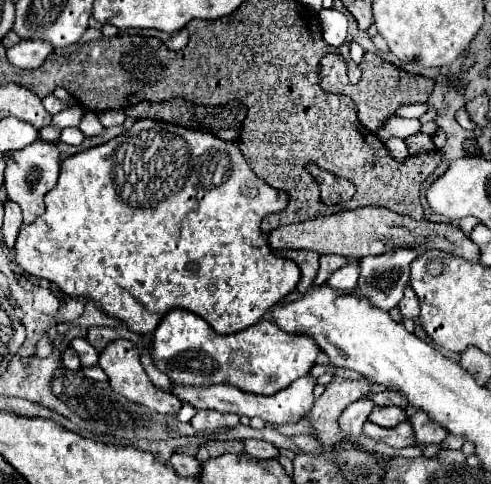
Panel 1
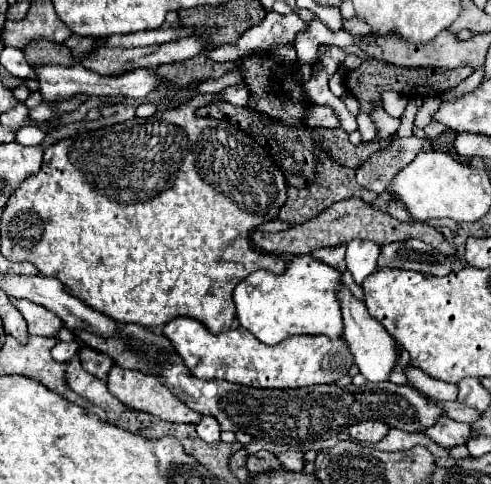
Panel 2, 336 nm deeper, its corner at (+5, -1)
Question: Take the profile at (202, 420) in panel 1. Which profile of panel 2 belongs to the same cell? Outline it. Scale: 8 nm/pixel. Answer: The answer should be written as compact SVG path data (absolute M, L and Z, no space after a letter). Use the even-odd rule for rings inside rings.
M203 416L199 424L195 424L195 430L199 434L201 440L213 444L213 442L219 442L219 434L221 434L221 428L219 428L219 422L215 422L215 418L211 416Z

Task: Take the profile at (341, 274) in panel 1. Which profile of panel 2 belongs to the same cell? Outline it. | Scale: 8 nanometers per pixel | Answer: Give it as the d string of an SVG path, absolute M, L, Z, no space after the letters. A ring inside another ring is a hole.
M351 240L347 244L347 270L353 274L353 280L361 284L369 274L377 270L377 258L379 258L381 246L371 240Z

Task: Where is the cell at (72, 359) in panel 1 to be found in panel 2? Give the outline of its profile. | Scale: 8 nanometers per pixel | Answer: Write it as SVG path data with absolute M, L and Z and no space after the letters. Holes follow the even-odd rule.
M73 340L73 342L57 342L53 346L53 350L51 350L51 356L53 356L55 362L69 362L77 352L79 352L77 340Z

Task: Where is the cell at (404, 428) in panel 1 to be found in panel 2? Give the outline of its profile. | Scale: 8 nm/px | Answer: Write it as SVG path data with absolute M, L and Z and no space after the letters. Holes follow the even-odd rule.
M447 416L439 418L433 428L425 432L431 440L435 440L443 448L453 448L457 444L465 444L471 438L471 424L455 422Z

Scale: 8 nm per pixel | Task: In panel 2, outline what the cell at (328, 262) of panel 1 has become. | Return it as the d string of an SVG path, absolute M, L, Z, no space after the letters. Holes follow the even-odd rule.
M333 246L333 248L319 248L311 252L313 258L323 260L325 264L337 268L341 274L347 270L345 268L345 246Z

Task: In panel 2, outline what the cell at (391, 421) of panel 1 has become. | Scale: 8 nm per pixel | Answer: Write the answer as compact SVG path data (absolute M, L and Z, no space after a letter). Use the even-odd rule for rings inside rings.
M365 420L365 422L359 422L355 426L349 428L349 436L357 442L379 442L385 434L387 434L389 426L383 424L383 422L377 422L377 420Z

